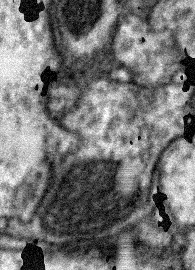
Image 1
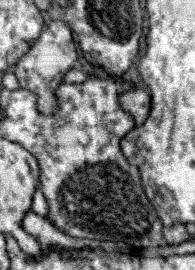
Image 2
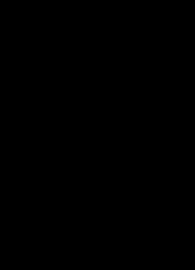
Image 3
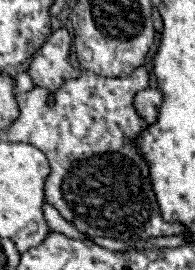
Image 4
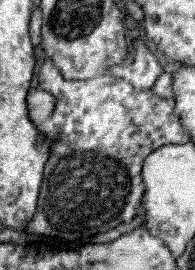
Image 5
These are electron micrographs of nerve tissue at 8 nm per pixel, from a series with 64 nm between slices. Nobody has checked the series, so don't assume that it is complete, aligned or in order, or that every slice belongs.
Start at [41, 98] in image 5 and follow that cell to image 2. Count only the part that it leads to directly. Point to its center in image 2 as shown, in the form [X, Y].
[138, 103]

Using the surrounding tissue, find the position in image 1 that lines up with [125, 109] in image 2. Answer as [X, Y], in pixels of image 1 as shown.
[68, 105]

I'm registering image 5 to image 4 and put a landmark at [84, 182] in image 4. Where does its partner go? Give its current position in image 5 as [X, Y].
[109, 184]

